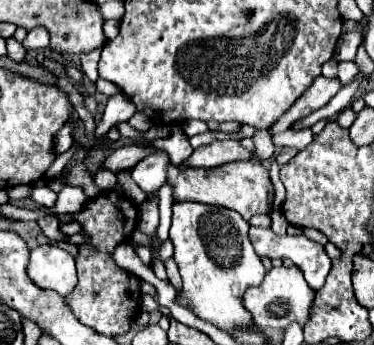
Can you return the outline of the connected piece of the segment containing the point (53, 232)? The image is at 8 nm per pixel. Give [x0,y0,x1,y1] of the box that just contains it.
[37,217,69,241]

